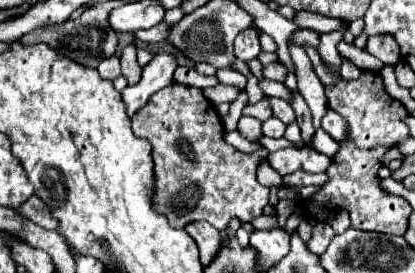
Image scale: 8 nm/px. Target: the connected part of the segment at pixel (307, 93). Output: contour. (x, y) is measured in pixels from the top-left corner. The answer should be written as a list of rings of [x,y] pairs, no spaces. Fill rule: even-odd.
[[[290,45],[290,55],[294,61],[294,69],[296,69],[296,77],[298,77],[298,91],[302,93],[302,97],[306,99],[312,115],[315,117],[315,128],[321,126],[322,115],[326,111],[326,95],[324,95],[324,87],[320,83],[320,77],[316,75],[310,57],[306,55],[306,51],[302,47]]]

